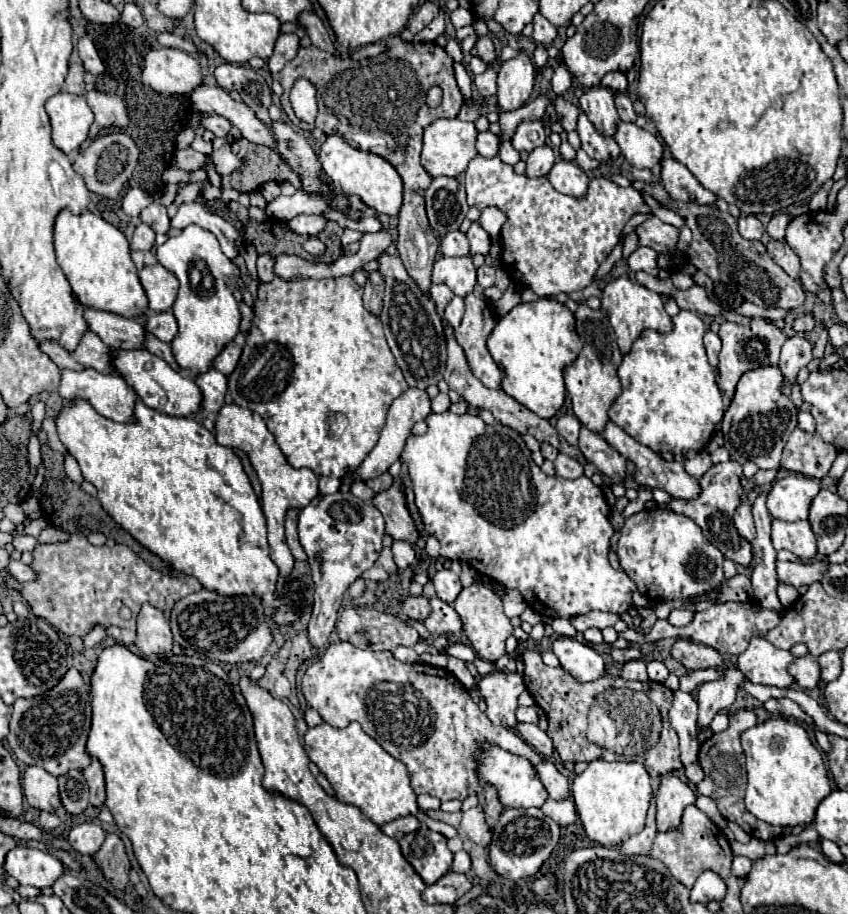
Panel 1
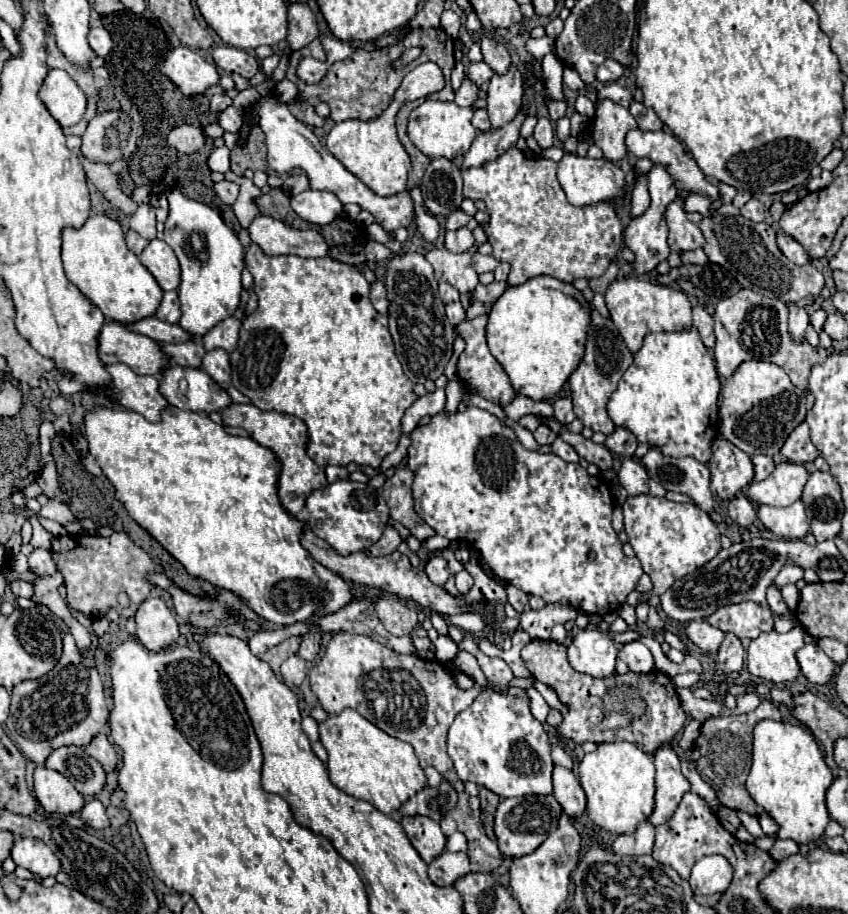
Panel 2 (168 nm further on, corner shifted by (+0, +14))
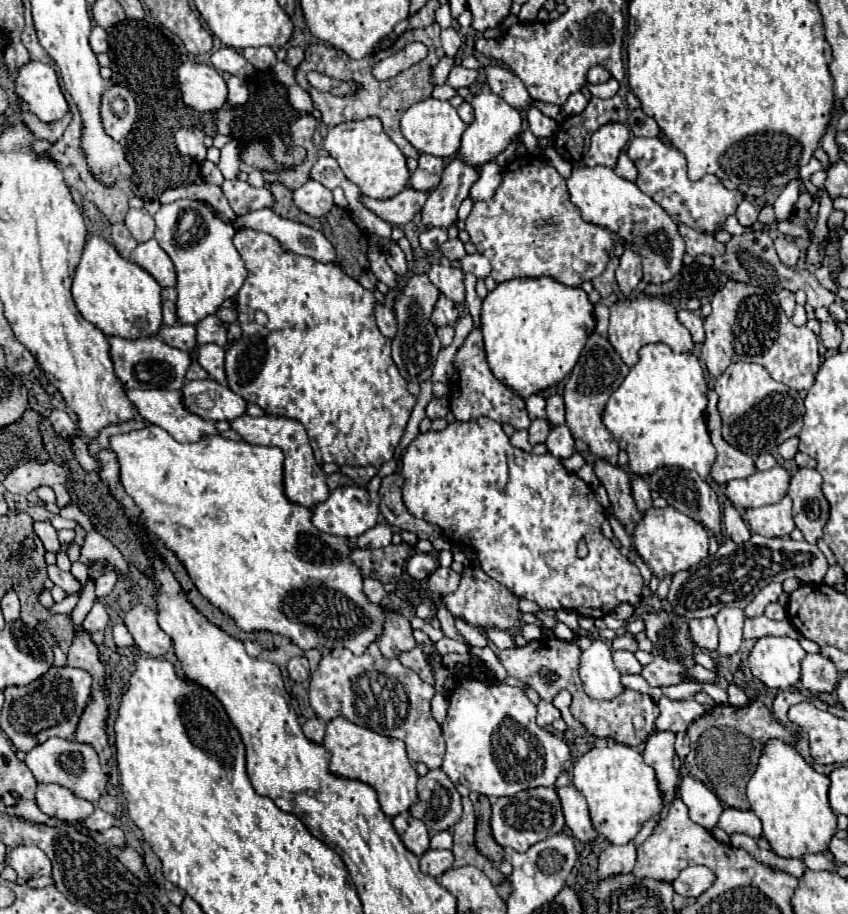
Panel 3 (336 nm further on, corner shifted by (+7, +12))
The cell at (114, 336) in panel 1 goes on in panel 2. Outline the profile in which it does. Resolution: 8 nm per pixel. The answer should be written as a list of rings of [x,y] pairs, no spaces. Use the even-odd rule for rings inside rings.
[[[143,317],[139,321],[125,323],[125,327],[129,331],[133,331],[133,333],[147,335],[149,339],[155,339],[155,341],[165,341],[165,343],[185,343],[185,341],[191,341],[191,335],[185,333],[179,325],[163,323],[157,317]]]

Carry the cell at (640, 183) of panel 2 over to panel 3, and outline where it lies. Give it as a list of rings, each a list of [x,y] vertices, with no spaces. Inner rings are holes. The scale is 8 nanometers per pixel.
[[[626,151],[620,153],[620,159],[618,159],[618,165],[614,171],[618,171],[618,175],[622,175],[624,179],[630,179],[630,181],[636,181],[636,177],[638,177],[638,171],[636,171],[634,163],[630,163],[630,157],[626,155]]]

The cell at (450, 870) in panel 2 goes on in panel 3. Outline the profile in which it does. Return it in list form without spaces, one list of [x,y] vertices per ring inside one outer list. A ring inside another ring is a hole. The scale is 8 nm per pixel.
[[[428,849],[422,857],[420,857],[420,871],[430,875],[430,877],[436,877],[442,875],[442,871],[450,869],[454,863],[454,855],[452,851],[434,851],[434,849]]]

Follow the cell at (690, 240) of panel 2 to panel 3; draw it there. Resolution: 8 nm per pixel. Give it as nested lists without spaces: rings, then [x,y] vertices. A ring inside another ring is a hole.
[[[678,225],[680,231],[682,231],[682,237],[686,241],[686,253],[692,255],[692,257],[698,257],[698,255],[710,255],[710,257],[718,257],[724,253],[724,243],[716,241],[714,237],[710,235],[704,235],[704,233],[698,233],[686,225]]]

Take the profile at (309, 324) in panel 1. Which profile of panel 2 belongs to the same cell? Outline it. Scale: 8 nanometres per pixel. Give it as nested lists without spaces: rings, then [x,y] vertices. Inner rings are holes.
[[[251,243],[251,247],[245,253],[245,265],[249,269],[249,273],[253,275],[253,289],[259,297],[259,305],[257,309],[247,315],[247,319],[243,321],[241,327],[241,339],[239,339],[239,347],[231,353],[231,369],[233,369],[233,387],[237,391],[241,391],[243,395],[247,395],[251,399],[253,405],[257,405],[263,411],[279,411],[279,413],[289,413],[299,417],[301,421],[305,421],[307,425],[307,455],[319,465],[319,467],[327,467],[327,465],[349,465],[349,463],[357,463],[357,465],[369,465],[369,467],[377,467],[383,457],[391,451],[395,451],[399,437],[401,437],[401,417],[405,413],[405,409],[417,399],[413,395],[413,383],[403,375],[401,363],[395,355],[395,345],[393,339],[389,335],[389,327],[387,327],[387,317],[381,315],[379,311],[375,311],[375,307],[369,301],[369,283],[365,281],[365,277],[351,265],[333,261],[333,259],[311,259],[311,257],[297,257],[297,255],[279,255],[279,257],[267,257],[255,243]]]

